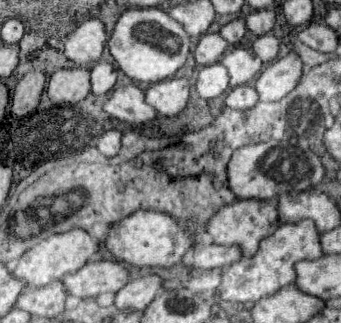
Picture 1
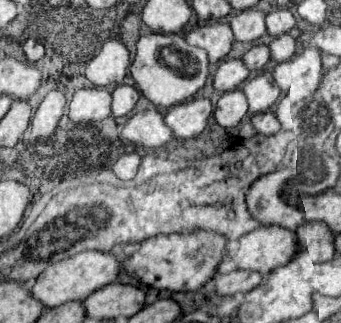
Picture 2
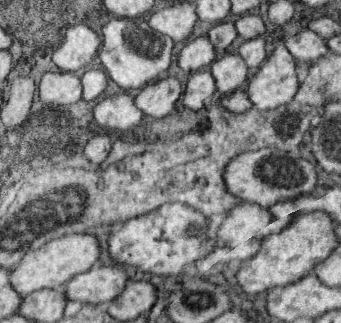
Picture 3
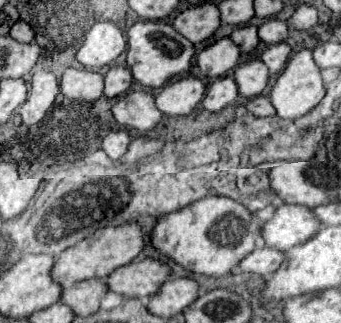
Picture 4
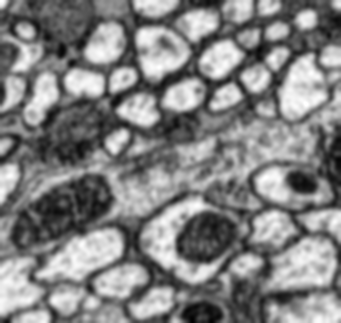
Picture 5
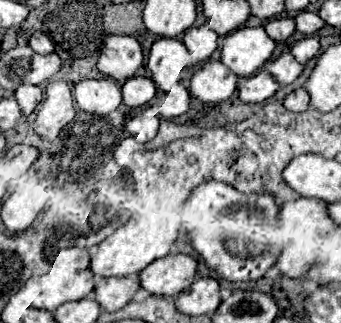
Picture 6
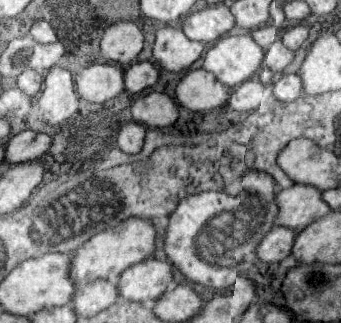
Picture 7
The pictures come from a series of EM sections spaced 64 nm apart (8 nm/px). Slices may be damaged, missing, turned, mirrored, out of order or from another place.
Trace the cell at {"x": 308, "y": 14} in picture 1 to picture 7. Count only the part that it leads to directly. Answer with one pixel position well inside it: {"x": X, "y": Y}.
{"x": 322, "y": 0}

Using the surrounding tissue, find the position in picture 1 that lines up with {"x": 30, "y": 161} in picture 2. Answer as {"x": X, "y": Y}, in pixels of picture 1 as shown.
{"x": 14, "y": 137}

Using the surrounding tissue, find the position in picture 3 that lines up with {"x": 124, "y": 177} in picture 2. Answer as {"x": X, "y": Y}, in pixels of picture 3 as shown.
{"x": 94, "y": 164}

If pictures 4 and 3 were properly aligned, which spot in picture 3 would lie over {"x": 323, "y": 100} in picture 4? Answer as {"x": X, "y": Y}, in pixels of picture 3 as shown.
{"x": 304, "y": 90}

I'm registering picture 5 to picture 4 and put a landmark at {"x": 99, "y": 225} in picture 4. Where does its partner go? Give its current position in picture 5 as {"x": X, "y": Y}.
{"x": 74, "y": 231}

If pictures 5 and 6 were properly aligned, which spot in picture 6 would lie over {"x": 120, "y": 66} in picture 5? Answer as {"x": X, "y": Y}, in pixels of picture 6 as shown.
{"x": 131, "y": 83}

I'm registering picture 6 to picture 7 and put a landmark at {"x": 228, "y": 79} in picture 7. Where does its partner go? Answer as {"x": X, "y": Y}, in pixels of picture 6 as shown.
{"x": 244, "y": 67}

